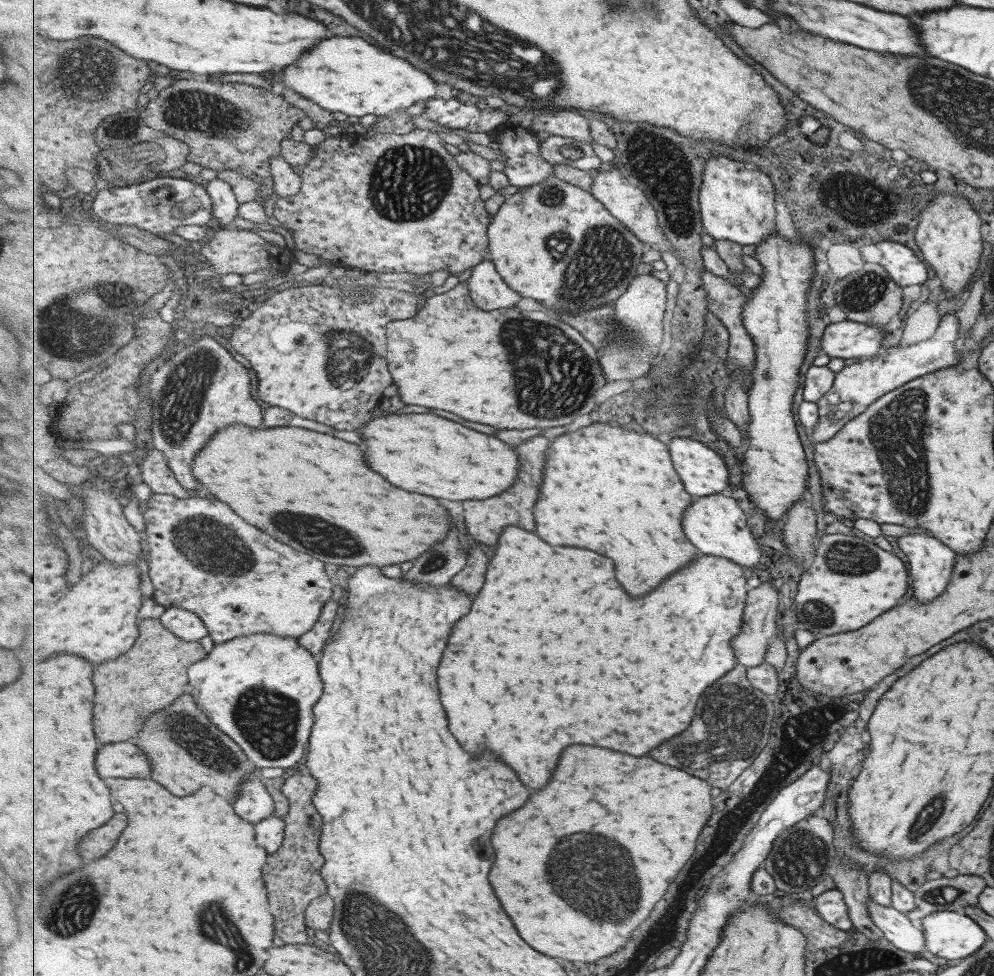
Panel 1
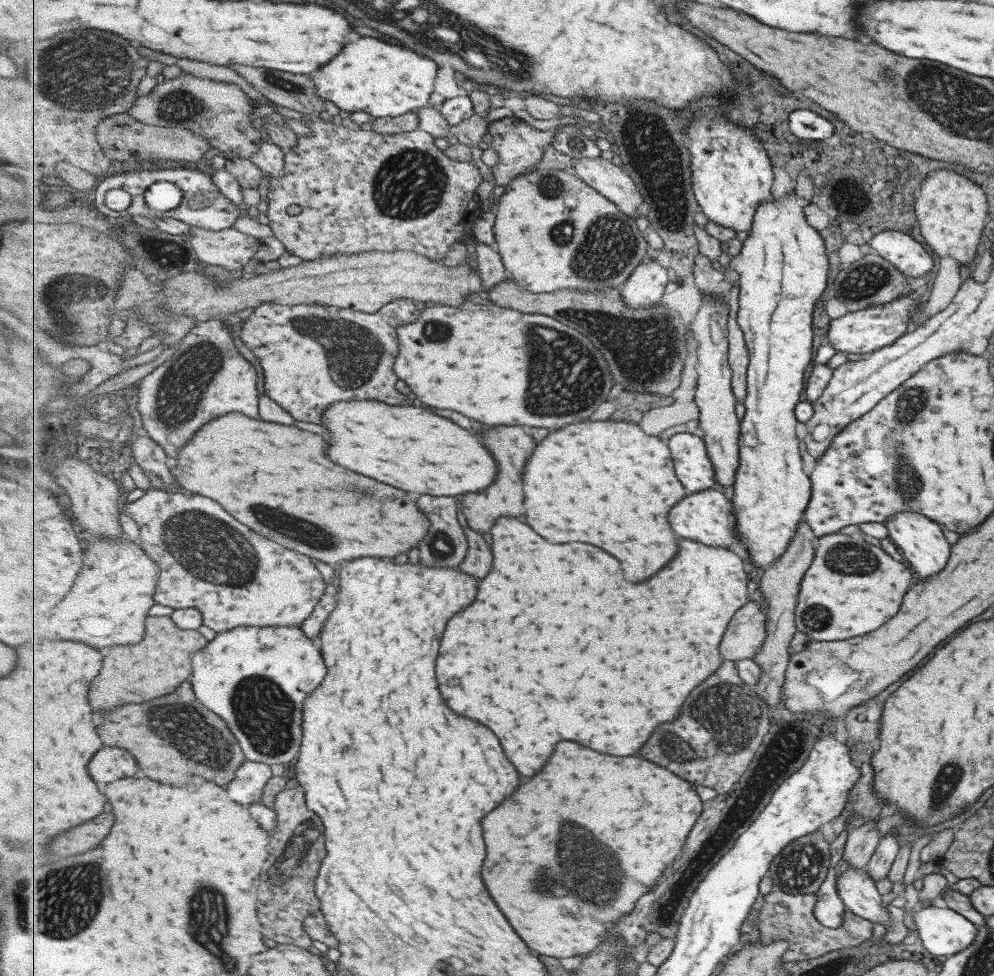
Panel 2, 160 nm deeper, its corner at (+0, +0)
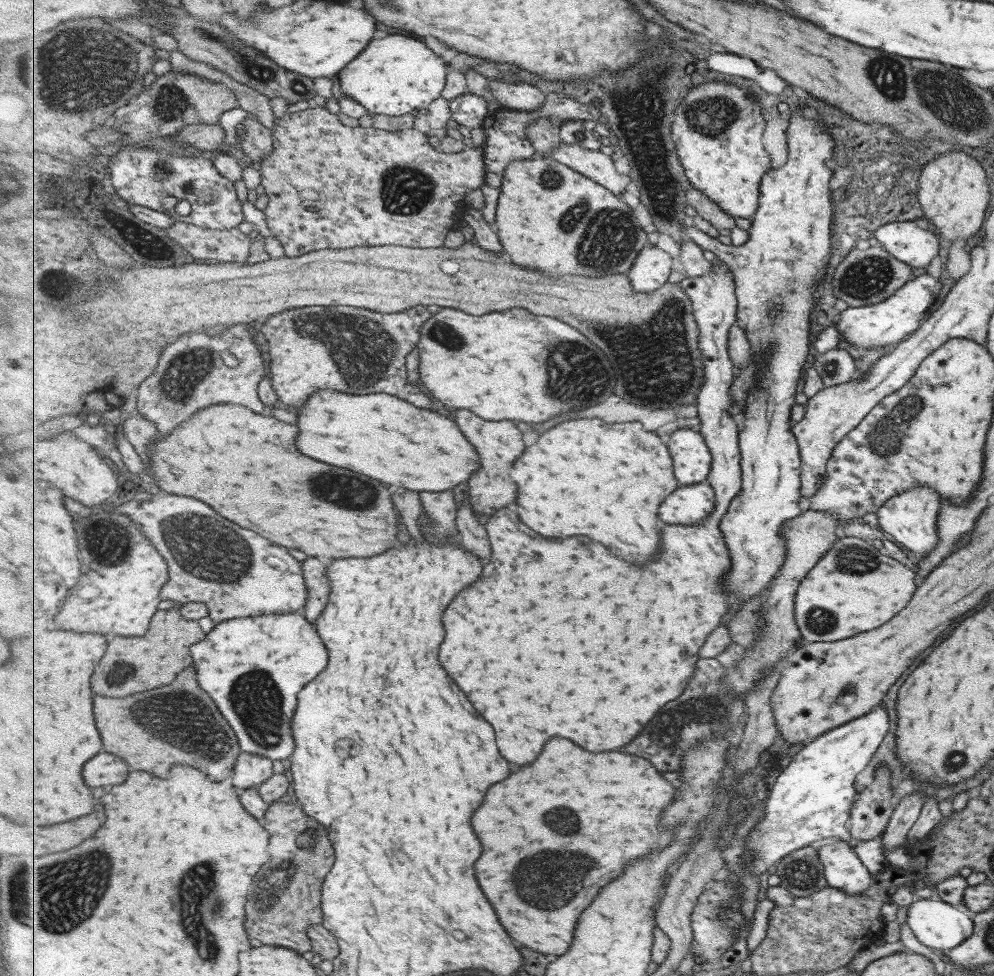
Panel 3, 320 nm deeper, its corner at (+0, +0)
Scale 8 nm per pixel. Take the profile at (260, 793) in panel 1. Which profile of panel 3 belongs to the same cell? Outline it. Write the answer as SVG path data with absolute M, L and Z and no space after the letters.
M242 752L236 760L232 786L239 792L243 789L257 789L273 775L273 762L270 758Z

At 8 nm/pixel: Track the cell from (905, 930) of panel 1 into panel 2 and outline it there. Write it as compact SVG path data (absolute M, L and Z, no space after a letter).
M847 868L839 872L839 876L835 878L835 888L845 910L886 928L887 911L881 907L875 883L867 876L864 868Z

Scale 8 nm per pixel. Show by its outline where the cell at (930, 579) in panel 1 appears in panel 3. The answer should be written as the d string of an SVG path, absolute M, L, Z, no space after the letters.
M931 487L908 488L895 496L891 496L883 504L880 504L876 513L878 528L887 532L890 538L899 542L901 546L909 549L916 556L924 557L936 543L936 526L935 519L940 507L940 496L937 492L932 491Z

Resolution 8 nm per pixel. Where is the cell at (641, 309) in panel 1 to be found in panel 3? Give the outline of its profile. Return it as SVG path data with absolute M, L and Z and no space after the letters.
M650 245L639 253L628 274L639 292L653 292L669 282L669 276L673 274L671 266L671 254L656 245Z

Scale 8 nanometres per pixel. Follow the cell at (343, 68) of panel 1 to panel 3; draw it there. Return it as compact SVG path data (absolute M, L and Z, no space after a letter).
M393 34L387 38L379 38L371 42L371 48L347 68L347 72L340 72L337 76L339 80L339 90L345 96L357 99L371 114L389 114L389 116L403 116L403 114L413 114L415 108L427 108L442 96L445 90L447 77L450 68L446 67L445 60L437 56L433 50L429 50L423 42L417 38L407 38L403 34Z

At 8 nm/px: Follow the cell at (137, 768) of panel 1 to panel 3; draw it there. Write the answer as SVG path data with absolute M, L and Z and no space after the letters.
M99 754L95 760L87 762L83 776L87 776L89 786L109 786L109 784L123 784L127 780L129 766L123 758L115 754Z

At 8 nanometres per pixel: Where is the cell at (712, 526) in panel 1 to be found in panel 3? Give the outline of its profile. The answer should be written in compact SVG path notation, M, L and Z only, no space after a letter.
M708 483L681 485L659 508L667 524L694 525L706 521L715 510L716 492Z

